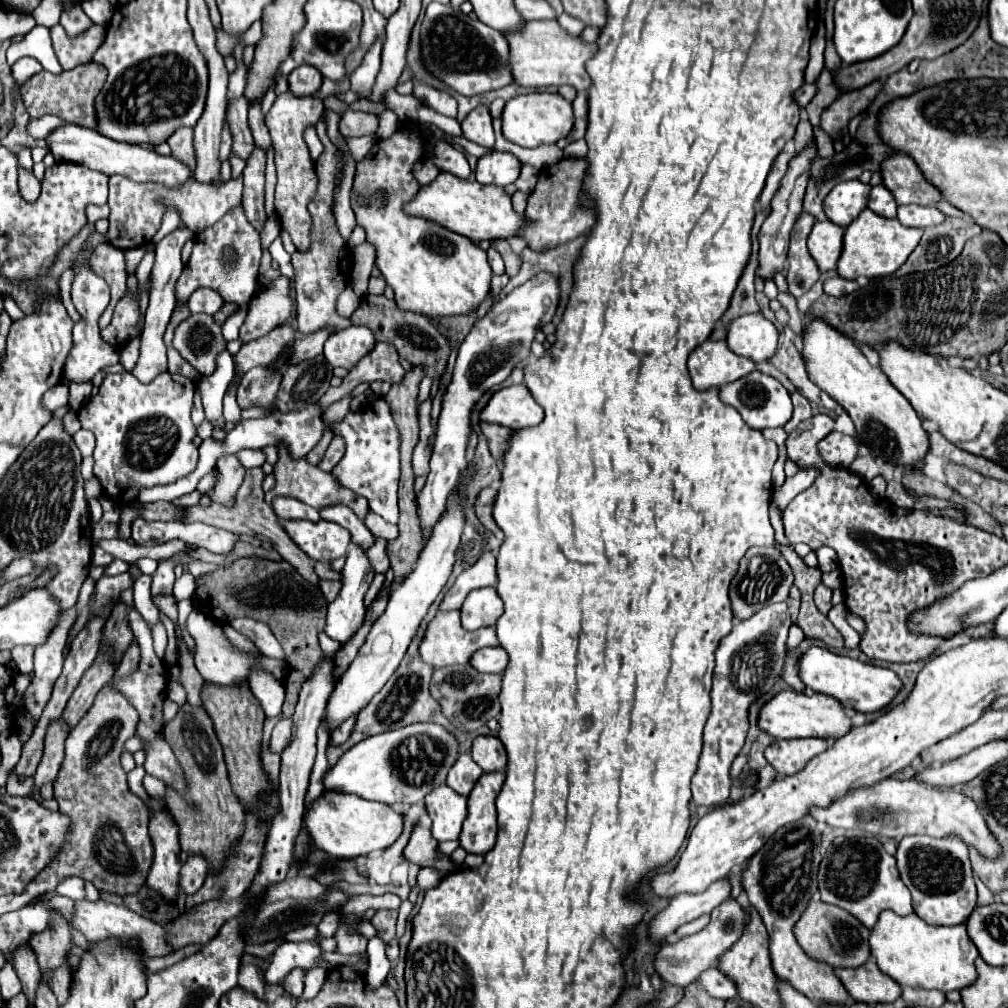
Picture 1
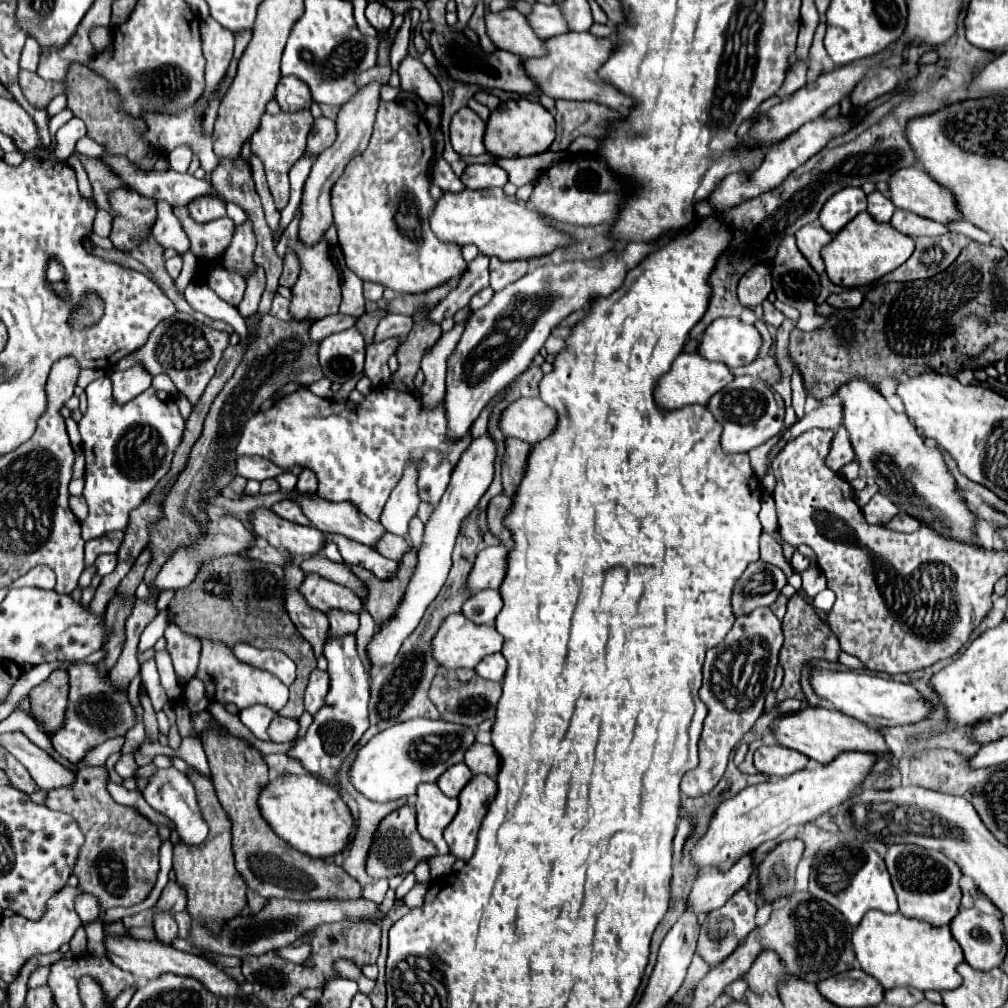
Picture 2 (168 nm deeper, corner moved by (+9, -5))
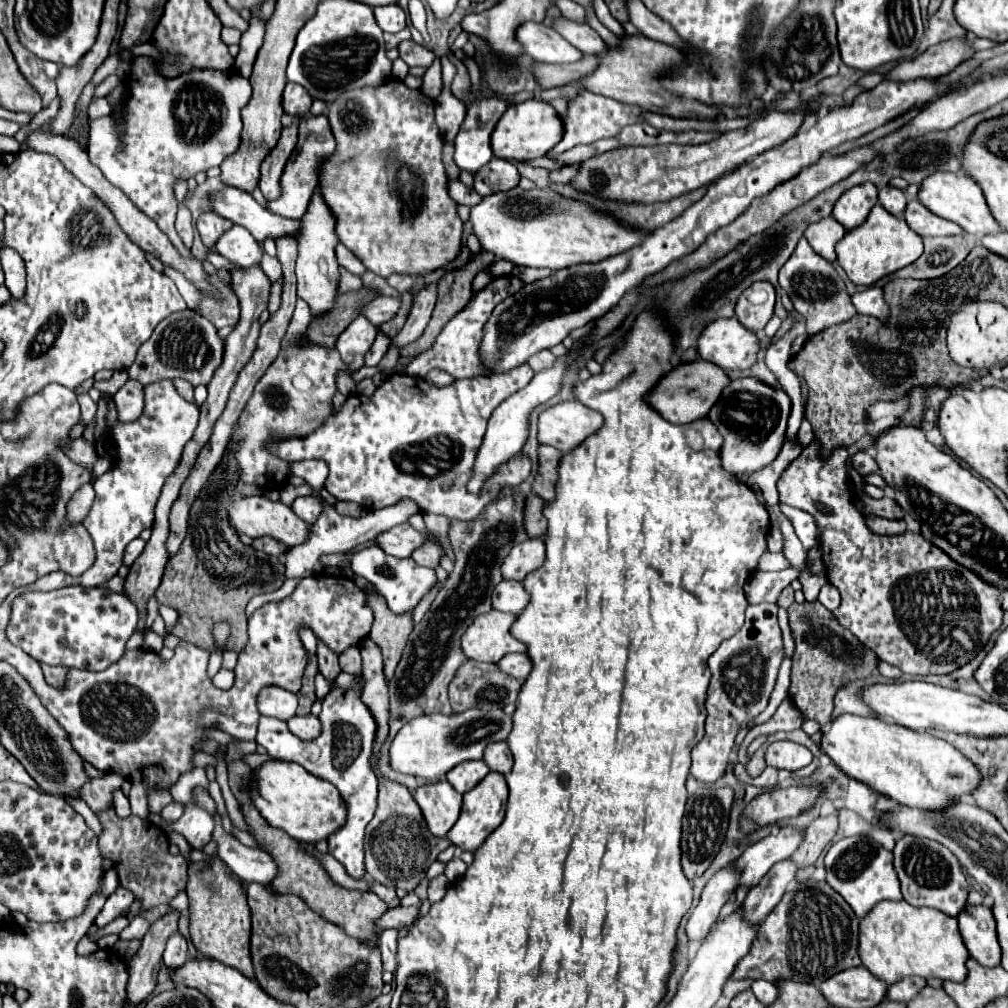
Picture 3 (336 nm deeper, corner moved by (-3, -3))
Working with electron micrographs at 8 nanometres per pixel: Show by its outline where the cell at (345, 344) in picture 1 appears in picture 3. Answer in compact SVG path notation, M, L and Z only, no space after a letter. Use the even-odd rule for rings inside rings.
M359 315L337 339L337 351L341 353L341 359L349 365L349 369L357 371L363 367L363 357L373 345L373 339L377 337L377 327L369 323L363 315Z

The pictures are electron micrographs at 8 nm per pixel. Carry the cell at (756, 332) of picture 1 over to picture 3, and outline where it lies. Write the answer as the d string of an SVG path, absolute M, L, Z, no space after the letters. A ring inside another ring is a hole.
M735 317L717 319L699 333L697 353L721 369L749 369L757 361L757 335L747 331Z

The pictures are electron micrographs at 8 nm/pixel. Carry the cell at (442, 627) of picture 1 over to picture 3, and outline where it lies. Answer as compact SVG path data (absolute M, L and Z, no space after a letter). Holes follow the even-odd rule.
M497 609L475 617L475 623L467 627L461 639L467 659L499 663L507 653L525 653L527 645L509 633L515 619L517 617L513 613L501 613Z

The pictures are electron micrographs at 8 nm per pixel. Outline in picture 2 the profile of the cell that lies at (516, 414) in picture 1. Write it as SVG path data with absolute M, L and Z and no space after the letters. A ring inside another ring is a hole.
M521 397L501 413L499 429L505 437L517 437L533 445L553 431L555 421L555 411L549 409L541 399Z

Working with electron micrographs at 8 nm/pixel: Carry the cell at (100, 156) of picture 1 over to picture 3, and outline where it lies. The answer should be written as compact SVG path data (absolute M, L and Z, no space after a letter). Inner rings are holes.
M223 187L217 195L211 197L211 205L217 215L245 227L259 243L265 243L267 239L277 241L277 235L285 235L285 231L299 235L301 229L299 221L281 219L279 215L269 213L249 193L235 187Z

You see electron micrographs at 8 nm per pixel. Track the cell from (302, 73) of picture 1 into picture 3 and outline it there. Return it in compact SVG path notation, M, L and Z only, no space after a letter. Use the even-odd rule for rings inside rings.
M287 83L285 91L283 91L283 99L281 99L281 107L287 115L291 117L301 117L309 111L311 107L311 97L307 91L303 91L301 85L297 83Z

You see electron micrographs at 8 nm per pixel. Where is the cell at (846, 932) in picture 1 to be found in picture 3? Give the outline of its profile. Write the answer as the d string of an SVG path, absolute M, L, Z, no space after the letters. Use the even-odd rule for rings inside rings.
M801 881L795 883L783 899L777 903L777 907L767 915L767 919L759 925L759 933L753 941L751 951L737 963L731 979L765 979L771 983L793 979L799 983L813 983L819 987L821 981L829 979L837 971L845 971L849 967L861 965L857 945L859 945L859 919L855 917L853 909L847 905L847 901L833 891L825 881Z

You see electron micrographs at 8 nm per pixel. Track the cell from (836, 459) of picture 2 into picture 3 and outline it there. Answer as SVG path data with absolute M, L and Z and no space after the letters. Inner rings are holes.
M857 453L855 459L853 459L853 467L855 471L859 471L863 477L871 475L871 473L877 473L877 463L875 459L869 455L869 453Z

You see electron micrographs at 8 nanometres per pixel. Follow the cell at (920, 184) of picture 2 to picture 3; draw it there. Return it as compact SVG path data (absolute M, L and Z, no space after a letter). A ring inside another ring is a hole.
M937 171L937 173L929 175L921 183L919 201L927 209L931 209L935 215L957 223L963 231L967 231L971 235L991 235L991 233L1001 233L1003 231L999 227L999 223L993 219L979 183L965 173L957 175L957 173L949 173L949 171Z

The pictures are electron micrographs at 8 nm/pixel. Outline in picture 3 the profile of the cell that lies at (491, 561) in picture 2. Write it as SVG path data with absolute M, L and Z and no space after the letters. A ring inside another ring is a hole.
M527 539L513 547L513 551L503 561L501 573L505 579L523 581L531 571L545 563L545 543L543 539Z

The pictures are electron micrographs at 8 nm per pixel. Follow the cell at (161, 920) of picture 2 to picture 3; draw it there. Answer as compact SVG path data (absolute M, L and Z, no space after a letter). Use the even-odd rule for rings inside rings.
M175 933L169 937L165 953L163 953L163 965L165 967L181 967L181 963L187 961L187 941Z

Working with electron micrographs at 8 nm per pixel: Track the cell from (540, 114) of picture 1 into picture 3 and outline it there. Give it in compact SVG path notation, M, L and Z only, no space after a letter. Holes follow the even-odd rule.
M539 99L523 101L517 105L511 105L499 119L497 127L491 133L491 149L493 155L499 159L509 161L529 161L543 157L549 149L553 149L563 137L563 121L553 111L549 103L543 103Z

